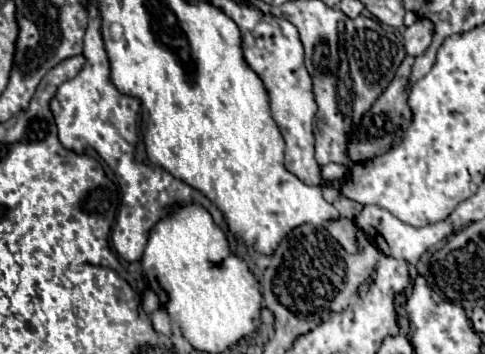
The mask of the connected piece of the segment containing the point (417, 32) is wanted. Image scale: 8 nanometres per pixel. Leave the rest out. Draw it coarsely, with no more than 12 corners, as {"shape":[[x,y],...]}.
{"shape":[[418,18],[404,32],[410,56],[422,54],[434,34],[434,24]]}

